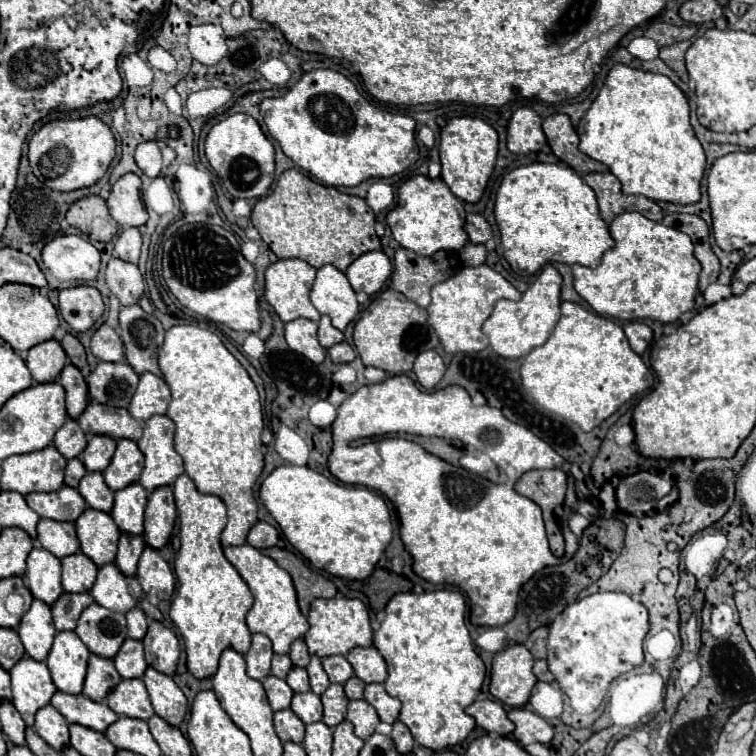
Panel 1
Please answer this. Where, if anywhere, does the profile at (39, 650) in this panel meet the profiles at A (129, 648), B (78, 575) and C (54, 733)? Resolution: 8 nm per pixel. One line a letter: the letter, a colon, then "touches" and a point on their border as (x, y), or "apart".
A: apart
B: apart
C: apart

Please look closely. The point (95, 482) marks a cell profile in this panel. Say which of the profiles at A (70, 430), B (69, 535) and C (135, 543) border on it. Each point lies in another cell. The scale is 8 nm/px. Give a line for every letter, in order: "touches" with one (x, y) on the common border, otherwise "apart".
A: apart
B: apart
C: apart

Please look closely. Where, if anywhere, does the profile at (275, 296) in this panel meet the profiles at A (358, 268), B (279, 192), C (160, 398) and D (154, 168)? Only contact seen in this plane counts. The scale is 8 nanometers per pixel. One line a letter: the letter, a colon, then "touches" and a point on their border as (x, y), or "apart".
A: apart
B: touches (300, 259)
C: apart
D: apart

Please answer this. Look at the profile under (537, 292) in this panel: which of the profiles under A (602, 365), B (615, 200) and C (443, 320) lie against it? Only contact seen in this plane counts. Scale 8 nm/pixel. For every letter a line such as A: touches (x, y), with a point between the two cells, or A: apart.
A: touches (549, 335)
B: apart
C: touches (490, 314)

